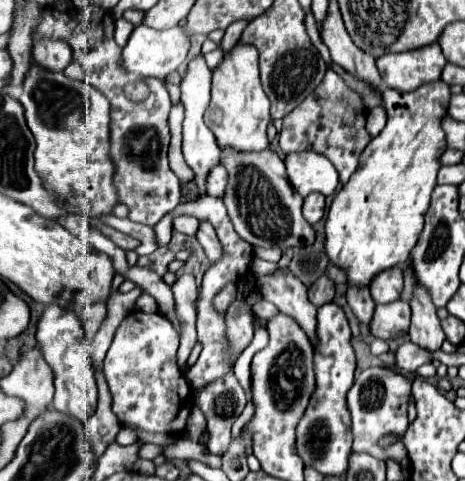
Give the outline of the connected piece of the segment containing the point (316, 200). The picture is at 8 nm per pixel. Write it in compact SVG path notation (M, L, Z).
M310 194L306 200L304 200L304 218L310 222L310 224L316 224L322 216L324 216L324 196L322 194Z

